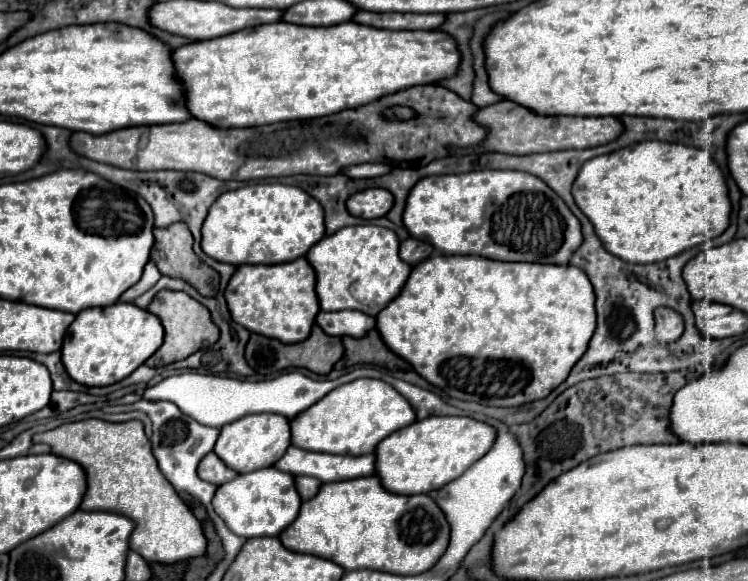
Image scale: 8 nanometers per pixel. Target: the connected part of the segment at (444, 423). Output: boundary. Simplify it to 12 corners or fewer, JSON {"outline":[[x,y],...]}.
{"outline":[[428,417],[376,447],[390,493],[458,479],[494,443],[470,417]]}

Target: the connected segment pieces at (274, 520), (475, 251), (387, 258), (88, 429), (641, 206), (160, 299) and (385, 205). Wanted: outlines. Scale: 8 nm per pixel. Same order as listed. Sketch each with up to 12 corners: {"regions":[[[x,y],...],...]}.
{"regions":[[[276,467],[238,475],[212,499],[230,531],[280,535],[302,499]],[[524,171],[420,179],[410,237],[566,265],[582,225]],[[356,225],[306,255],[322,311],[378,315],[412,265],[392,229]],[[140,421],[36,433],[84,469],[82,511],[134,521],[146,561],[204,555]],[[642,141],[586,161],[576,205],[626,263],[722,235],[706,149]],[[160,291],[166,343],[146,361],[164,367],[220,337],[210,311],[184,291]],[[364,189],[346,205],[354,217],[378,219],[392,209],[386,189]]]}

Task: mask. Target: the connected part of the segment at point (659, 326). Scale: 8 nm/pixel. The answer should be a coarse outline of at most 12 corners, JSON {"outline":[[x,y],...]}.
{"outline":[[656,307],[656,339],[672,343],[684,331],[682,315]]}

